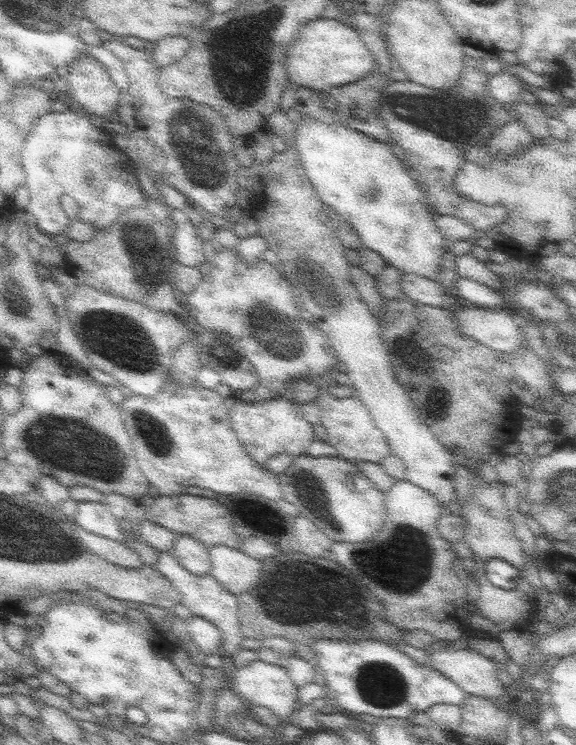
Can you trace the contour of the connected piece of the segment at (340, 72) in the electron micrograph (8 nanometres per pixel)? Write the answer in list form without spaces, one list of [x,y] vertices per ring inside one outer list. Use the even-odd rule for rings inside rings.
[[[315,18],[299,30],[295,42],[291,42],[285,52],[287,82],[291,82],[295,88],[307,86],[317,92],[329,92],[335,86],[347,86],[371,74],[377,64],[373,56],[375,54],[371,54],[359,32],[351,26],[329,18]]]

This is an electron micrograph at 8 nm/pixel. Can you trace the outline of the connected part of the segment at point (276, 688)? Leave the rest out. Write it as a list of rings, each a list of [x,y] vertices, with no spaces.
[[[255,660],[235,670],[233,692],[249,706],[267,708],[285,724],[295,710],[299,690],[287,676],[285,668]]]

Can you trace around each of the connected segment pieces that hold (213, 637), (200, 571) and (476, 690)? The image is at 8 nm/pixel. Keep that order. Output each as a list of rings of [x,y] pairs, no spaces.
[[[193,616],[187,626],[185,626],[189,638],[193,640],[193,644],[199,648],[201,654],[209,656],[209,654],[221,654],[223,646],[223,636],[217,630],[217,626],[213,626],[209,620],[205,620],[203,616]]]
[[[189,534],[179,536],[175,546],[173,546],[173,554],[179,558],[179,562],[183,564],[185,570],[189,570],[195,576],[207,576],[211,574],[211,558],[209,558],[209,550],[207,546],[203,546],[199,540],[191,538]]]
[[[425,648],[425,656],[435,672],[455,682],[467,696],[485,698],[489,702],[503,700],[505,690],[491,658],[485,658],[483,654],[469,648],[453,652],[447,648],[439,648],[435,652]]]

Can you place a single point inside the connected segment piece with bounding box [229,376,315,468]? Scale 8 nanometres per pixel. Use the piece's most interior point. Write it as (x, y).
(265, 429)

